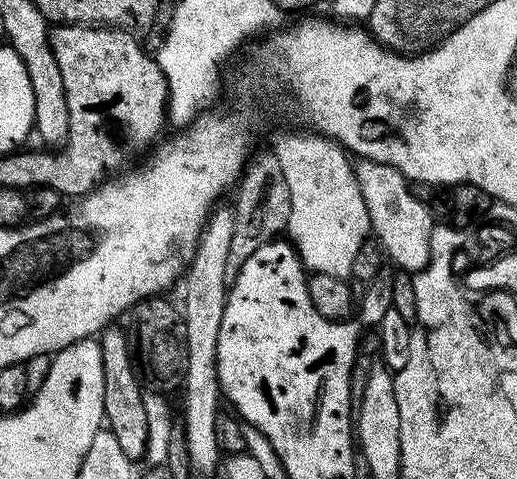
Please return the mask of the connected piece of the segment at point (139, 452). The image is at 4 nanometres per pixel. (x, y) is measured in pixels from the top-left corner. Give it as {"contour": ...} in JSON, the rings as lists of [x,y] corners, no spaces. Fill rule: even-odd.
{"contour":[[[118,323],[107,325],[100,334],[100,344],[104,355],[104,421],[110,433],[116,435],[116,443],[120,443],[124,455],[128,455],[130,461],[138,463],[146,456],[148,423],[144,416],[144,390],[138,384],[138,377],[132,367],[127,330],[123,326],[121,329]]]}

